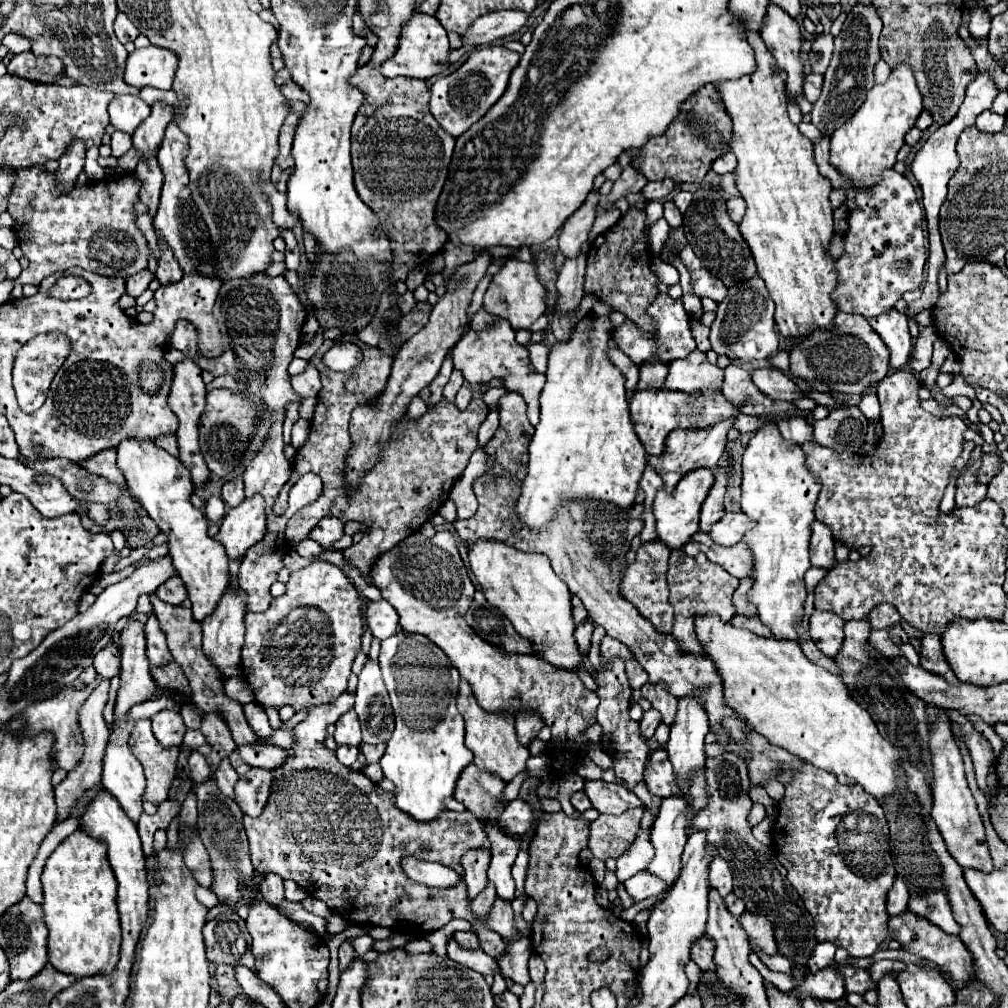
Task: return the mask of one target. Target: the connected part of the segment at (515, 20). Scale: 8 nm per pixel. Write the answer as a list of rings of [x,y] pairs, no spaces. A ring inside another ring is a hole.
[[[524,11],[488,13],[468,29],[462,41],[470,45],[490,45],[494,41],[516,35],[526,23],[528,23],[528,13]]]

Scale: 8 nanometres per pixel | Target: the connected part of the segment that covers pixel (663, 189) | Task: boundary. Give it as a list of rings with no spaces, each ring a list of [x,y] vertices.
[[[672,179],[650,181],[640,193],[644,197],[644,207],[638,209],[630,205],[628,213],[620,217],[620,221],[596,237],[588,251],[588,267],[584,279],[584,293],[598,297],[610,311],[620,311],[630,319],[644,337],[652,337],[656,331],[656,323],[648,317],[648,305],[660,295],[658,277],[650,269],[652,267],[652,253],[648,245],[648,227],[646,227],[646,205],[656,199],[666,199],[674,191],[676,183]]]

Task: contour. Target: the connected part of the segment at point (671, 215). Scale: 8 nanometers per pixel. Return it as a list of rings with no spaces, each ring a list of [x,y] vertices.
[[[672,201],[664,203],[664,219],[668,221],[670,229],[678,229],[682,225],[682,213],[676,209],[676,205]]]

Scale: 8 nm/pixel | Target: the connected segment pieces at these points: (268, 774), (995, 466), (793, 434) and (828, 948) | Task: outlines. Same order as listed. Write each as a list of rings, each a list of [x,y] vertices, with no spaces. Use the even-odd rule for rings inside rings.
[[[252,767],[246,775],[242,775],[234,787],[236,803],[240,805],[244,815],[258,817],[268,801],[272,785],[272,771],[260,771]]]
[[[988,453],[988,455],[984,455],[984,457],[982,457],[980,475],[978,475],[980,483],[988,483],[994,475],[1000,473],[1000,467],[1002,467],[1002,463],[1000,463],[1000,459],[998,459],[996,453]]]
[[[798,415],[784,417],[778,421],[778,429],[784,439],[790,439],[798,445],[812,441],[812,425],[804,417],[798,417]]]
[[[818,943],[814,947],[814,951],[812,951],[810,961],[808,961],[810,973],[816,973],[816,971],[828,967],[834,961],[834,951],[836,951],[836,945],[832,945],[832,943]]]

